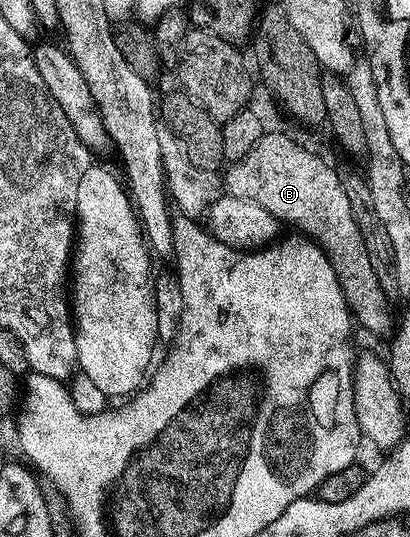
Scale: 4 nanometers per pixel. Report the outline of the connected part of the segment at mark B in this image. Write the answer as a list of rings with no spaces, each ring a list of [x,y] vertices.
[[[269,130],[259,138],[259,142],[255,142],[255,146],[251,150],[247,150],[247,154],[243,154],[243,158],[232,161],[224,169],[224,172],[223,188],[228,195],[239,198],[243,202],[255,202],[255,206],[263,206],[263,210],[270,212],[278,222],[290,220],[297,227],[294,229],[298,233],[315,240],[318,246],[325,251],[335,274],[341,282],[341,289],[349,302],[353,319],[360,327],[362,324],[369,332],[385,332],[388,330],[389,316],[385,313],[387,301],[384,298],[383,291],[380,290],[375,274],[371,270],[371,263],[367,256],[367,249],[363,244],[363,237],[355,224],[355,218],[352,217],[351,202],[346,185],[341,185],[340,178],[319,157],[304,152],[293,141],[288,140],[283,133]]]

